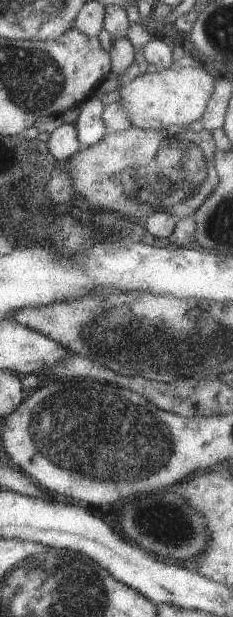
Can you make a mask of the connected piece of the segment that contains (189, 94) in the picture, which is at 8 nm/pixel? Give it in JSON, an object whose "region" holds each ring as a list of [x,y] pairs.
{"region":[[[174,66],[165,70],[136,77],[133,81],[118,87],[118,102],[125,109],[127,119],[132,126],[164,133],[178,131],[189,125],[196,127],[209,102],[214,87],[215,73],[207,67],[192,68]]]}

